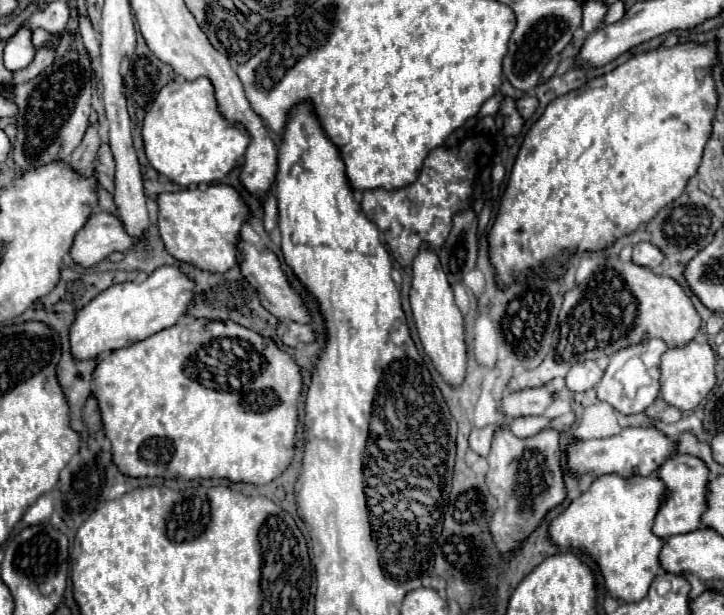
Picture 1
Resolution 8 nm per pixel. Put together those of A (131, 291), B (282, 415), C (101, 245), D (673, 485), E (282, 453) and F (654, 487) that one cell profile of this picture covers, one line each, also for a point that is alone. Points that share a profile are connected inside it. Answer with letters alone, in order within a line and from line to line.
A
B E
C
D
F

